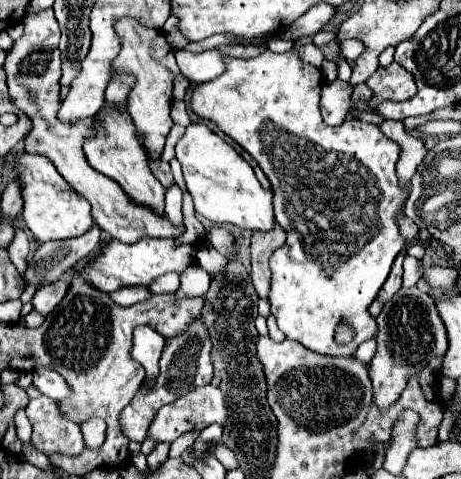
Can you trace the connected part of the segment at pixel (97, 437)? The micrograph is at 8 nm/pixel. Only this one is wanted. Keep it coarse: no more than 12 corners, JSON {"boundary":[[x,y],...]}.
{"boundary":[[100,417],[80,423],[86,447],[98,449],[106,441]]}

